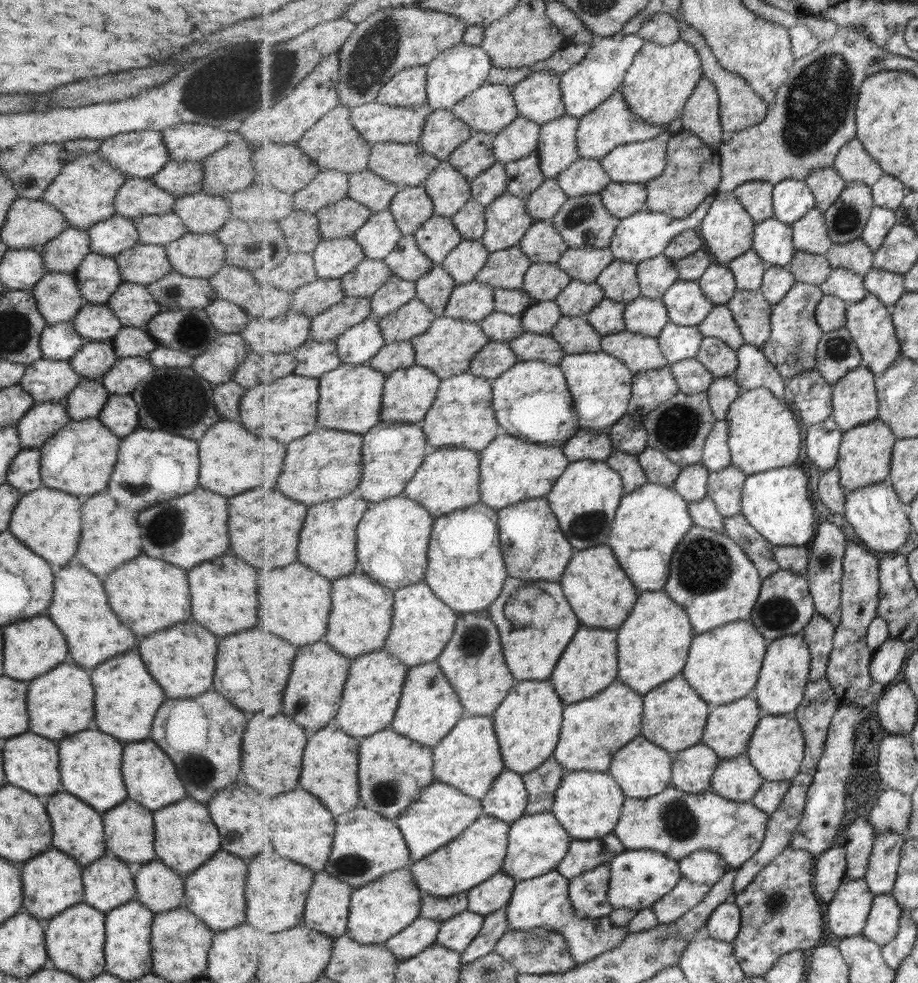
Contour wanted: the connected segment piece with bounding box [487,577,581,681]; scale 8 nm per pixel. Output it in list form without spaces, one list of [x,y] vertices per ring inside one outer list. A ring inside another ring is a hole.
[[[508,578],[505,588],[502,591],[501,597],[495,602],[495,606],[490,606],[487,610],[490,611],[490,616],[494,623],[498,626],[500,637],[502,638],[502,645],[506,662],[517,681],[525,680],[539,680],[547,681],[551,678],[555,668],[557,668],[559,660],[563,657],[563,652],[566,652],[567,646],[570,645],[571,640],[580,629],[581,622],[577,620],[575,611],[572,609],[567,596],[563,593],[563,586],[560,582],[535,582],[535,586],[545,588],[549,595],[554,598],[556,606],[555,616],[550,620],[550,623],[545,627],[519,627],[517,628],[507,618],[505,607],[509,603],[509,599],[519,591],[519,584],[521,579]]]

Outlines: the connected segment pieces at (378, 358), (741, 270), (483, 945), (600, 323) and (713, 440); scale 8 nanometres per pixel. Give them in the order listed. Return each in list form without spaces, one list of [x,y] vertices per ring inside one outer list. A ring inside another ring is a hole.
[[[411,341],[386,344],[370,361],[369,366],[380,370],[386,376],[394,370],[412,367],[416,364],[416,352]]]
[[[755,249],[748,250],[741,257],[729,263],[736,278],[737,290],[760,290],[765,273],[773,265],[765,262]]]
[[[507,906],[486,916],[483,928],[475,940],[462,953],[462,964],[475,962],[492,952],[496,952],[499,939],[509,930]]]
[[[605,297],[588,315],[585,317],[589,323],[599,331],[602,336],[626,331],[624,312],[625,302],[615,302]]]
[[[718,420],[706,440],[702,463],[711,473],[732,465],[729,443],[730,426],[726,420]]]

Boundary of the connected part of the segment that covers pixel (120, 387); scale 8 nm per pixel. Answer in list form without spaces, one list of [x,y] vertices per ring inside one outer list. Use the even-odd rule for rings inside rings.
[[[117,358],[115,364],[99,378],[109,395],[130,395],[136,384],[153,370],[147,358]]]

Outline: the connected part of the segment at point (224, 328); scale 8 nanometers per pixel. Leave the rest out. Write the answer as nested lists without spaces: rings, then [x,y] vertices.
[[[215,299],[203,309],[215,331],[221,334],[238,334],[250,320],[236,304],[221,299]]]

